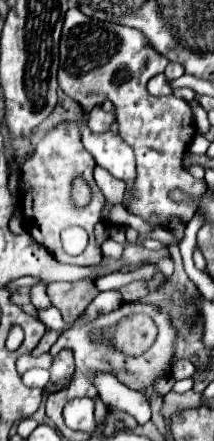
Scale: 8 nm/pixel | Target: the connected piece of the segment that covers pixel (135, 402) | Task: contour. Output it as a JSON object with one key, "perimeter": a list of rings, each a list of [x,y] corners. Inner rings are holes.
{"perimeter":[[[99,371],[93,377],[93,383],[97,385],[97,391],[107,407],[131,413],[139,421],[139,425],[151,419],[151,409],[147,399],[139,391],[133,391],[127,385],[123,385],[117,377]]]}

